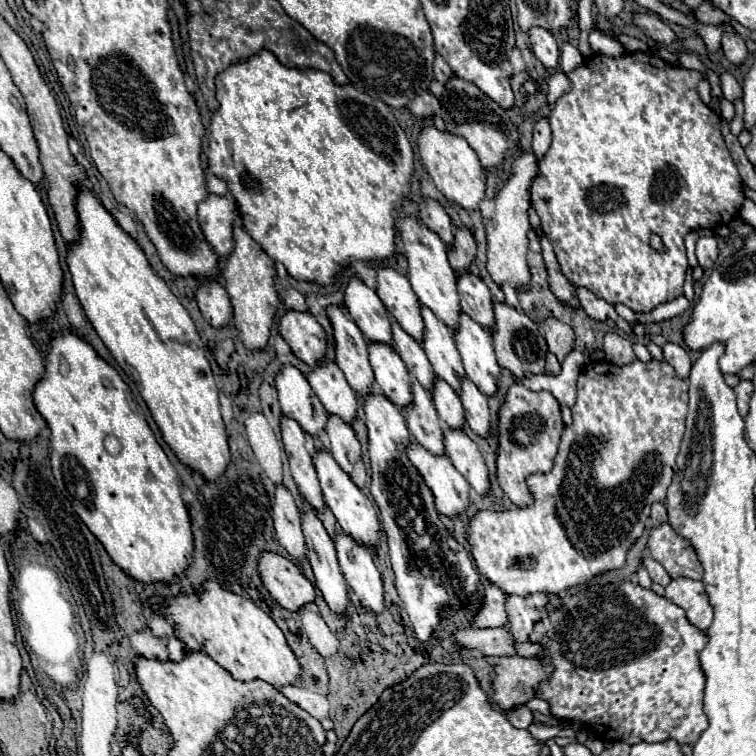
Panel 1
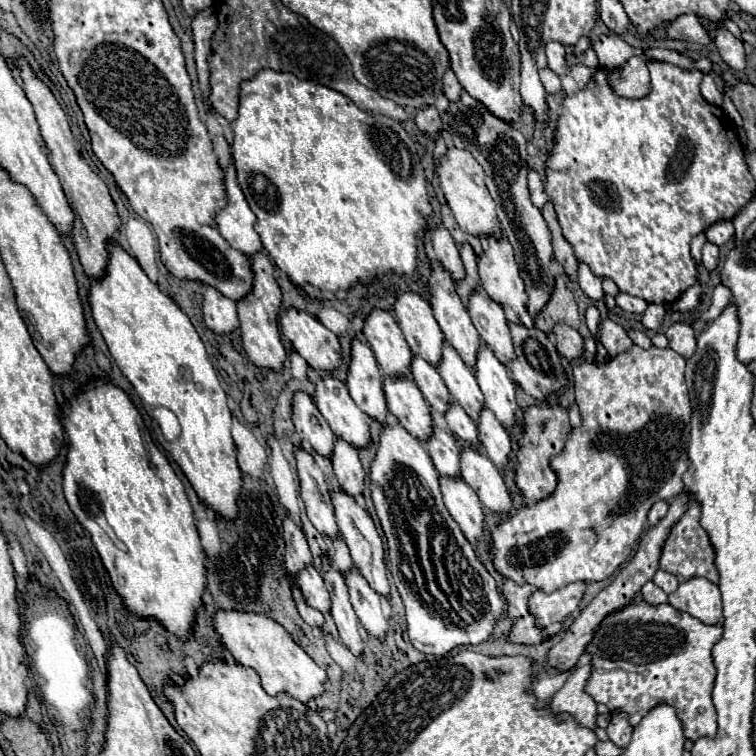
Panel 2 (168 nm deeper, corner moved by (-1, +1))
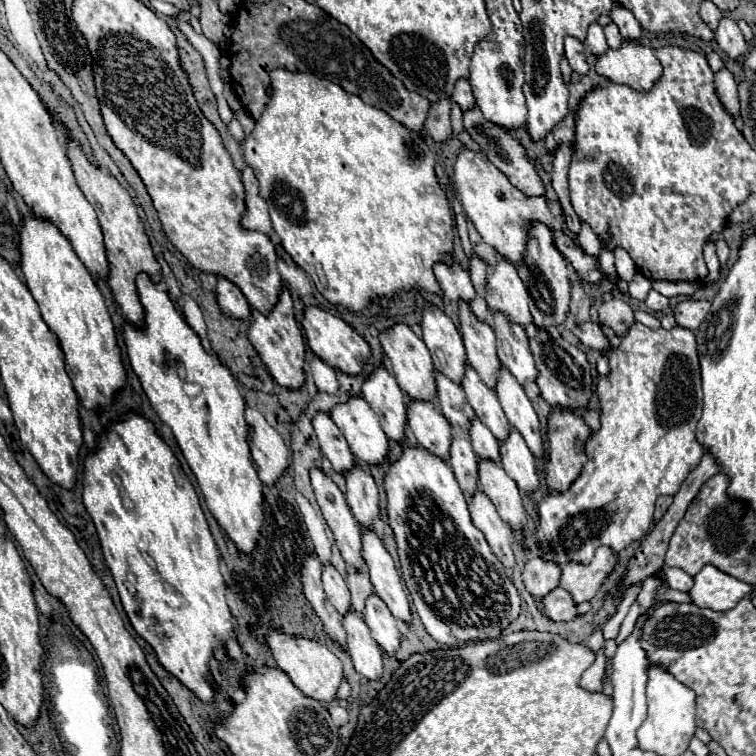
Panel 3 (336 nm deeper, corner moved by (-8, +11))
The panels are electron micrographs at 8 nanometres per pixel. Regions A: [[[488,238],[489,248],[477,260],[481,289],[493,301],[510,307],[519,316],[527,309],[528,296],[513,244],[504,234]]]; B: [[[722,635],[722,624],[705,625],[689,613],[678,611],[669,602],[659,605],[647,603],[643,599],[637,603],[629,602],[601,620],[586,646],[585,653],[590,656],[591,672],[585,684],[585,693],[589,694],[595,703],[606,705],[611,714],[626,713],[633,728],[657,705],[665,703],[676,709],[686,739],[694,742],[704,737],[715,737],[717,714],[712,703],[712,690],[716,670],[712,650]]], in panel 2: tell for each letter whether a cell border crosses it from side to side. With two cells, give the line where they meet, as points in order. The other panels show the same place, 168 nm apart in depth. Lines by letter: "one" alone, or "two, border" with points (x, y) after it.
A: one
B: one

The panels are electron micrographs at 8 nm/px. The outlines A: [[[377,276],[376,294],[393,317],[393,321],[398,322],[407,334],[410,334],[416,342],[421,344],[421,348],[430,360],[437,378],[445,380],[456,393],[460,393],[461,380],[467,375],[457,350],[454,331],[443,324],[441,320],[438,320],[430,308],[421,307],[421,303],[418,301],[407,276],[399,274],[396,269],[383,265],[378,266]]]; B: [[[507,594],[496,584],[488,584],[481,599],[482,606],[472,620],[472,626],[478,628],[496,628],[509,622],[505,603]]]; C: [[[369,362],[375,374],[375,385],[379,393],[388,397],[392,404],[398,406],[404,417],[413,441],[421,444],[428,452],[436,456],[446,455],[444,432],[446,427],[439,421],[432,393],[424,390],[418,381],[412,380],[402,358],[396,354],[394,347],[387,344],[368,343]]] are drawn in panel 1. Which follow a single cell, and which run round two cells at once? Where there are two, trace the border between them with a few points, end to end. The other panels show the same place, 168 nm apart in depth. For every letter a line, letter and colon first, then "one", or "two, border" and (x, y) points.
A: two, border (421, 307), (420, 312), (424, 327), (421, 345)
B: one
C: two, border (412, 380), (410, 383), (412, 401), (404, 409), (404, 412)

